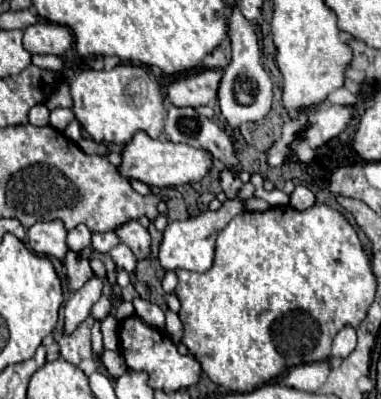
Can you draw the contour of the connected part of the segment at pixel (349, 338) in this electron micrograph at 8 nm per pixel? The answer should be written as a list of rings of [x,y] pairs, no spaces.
[[[345,325],[333,339],[331,357],[347,357],[355,349],[355,343],[357,343],[355,329],[351,325]]]

